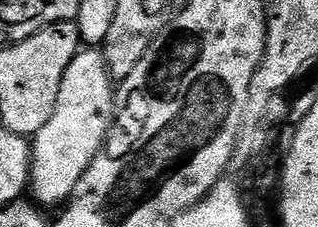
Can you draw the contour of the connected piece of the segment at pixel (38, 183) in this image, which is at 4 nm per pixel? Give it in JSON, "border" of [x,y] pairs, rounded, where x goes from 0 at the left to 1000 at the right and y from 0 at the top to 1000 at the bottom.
{"border":[[[255,216],[230,269],[217,269],[217,304],[204,304],[204,339],[192,339],[179,463],[167,463],[167,515],[154,515],[94,617],[91,859],[107,890],[148,921],[208,899],[230,833],[242,833],[242,797],[267,780],[267,744],[280,744],[286,714],[311,687],[368,489],[368,401],[349,379],[355,352],[336,317],[321,220]]]}

